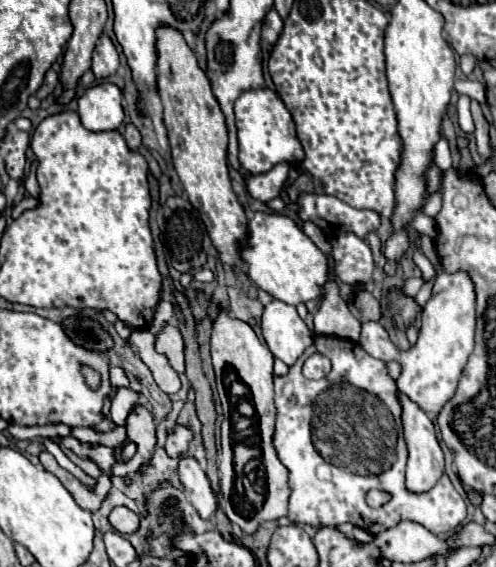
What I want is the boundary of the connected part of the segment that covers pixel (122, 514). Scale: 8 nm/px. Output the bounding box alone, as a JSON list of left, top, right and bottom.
[109,507,139,533]

